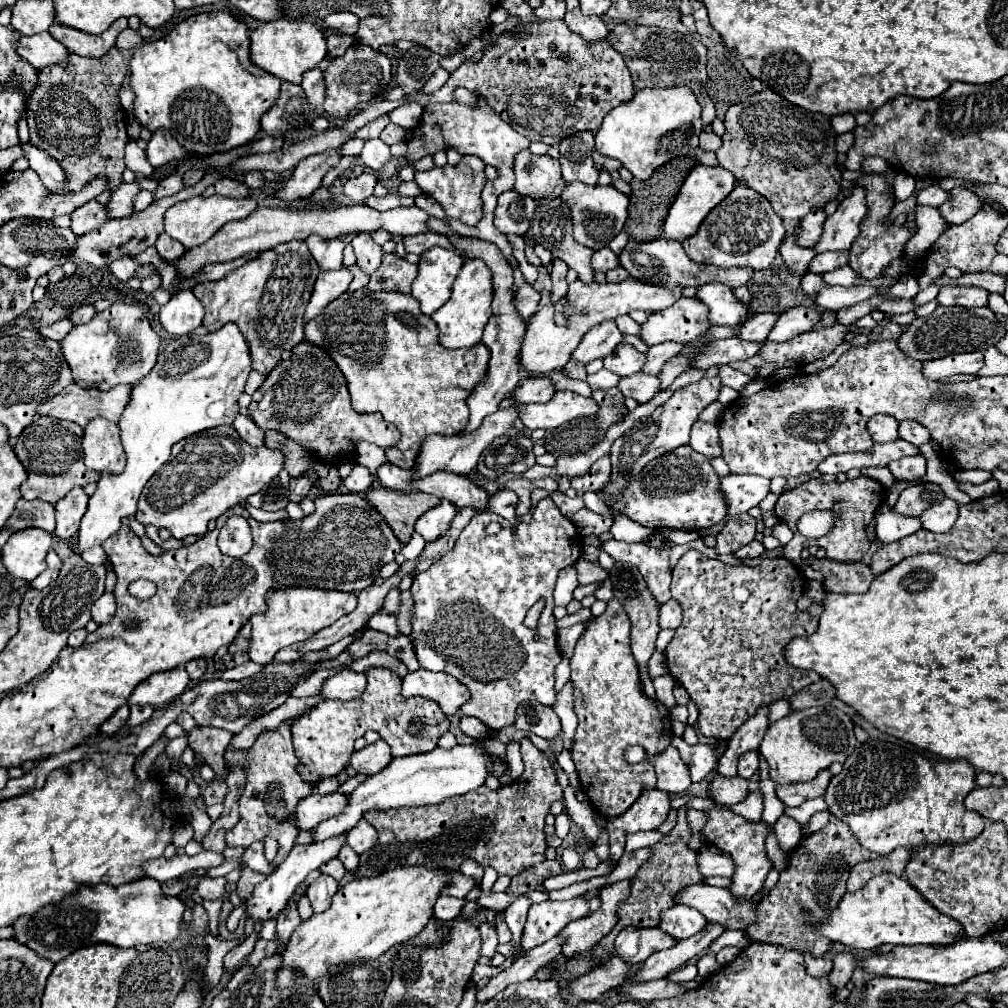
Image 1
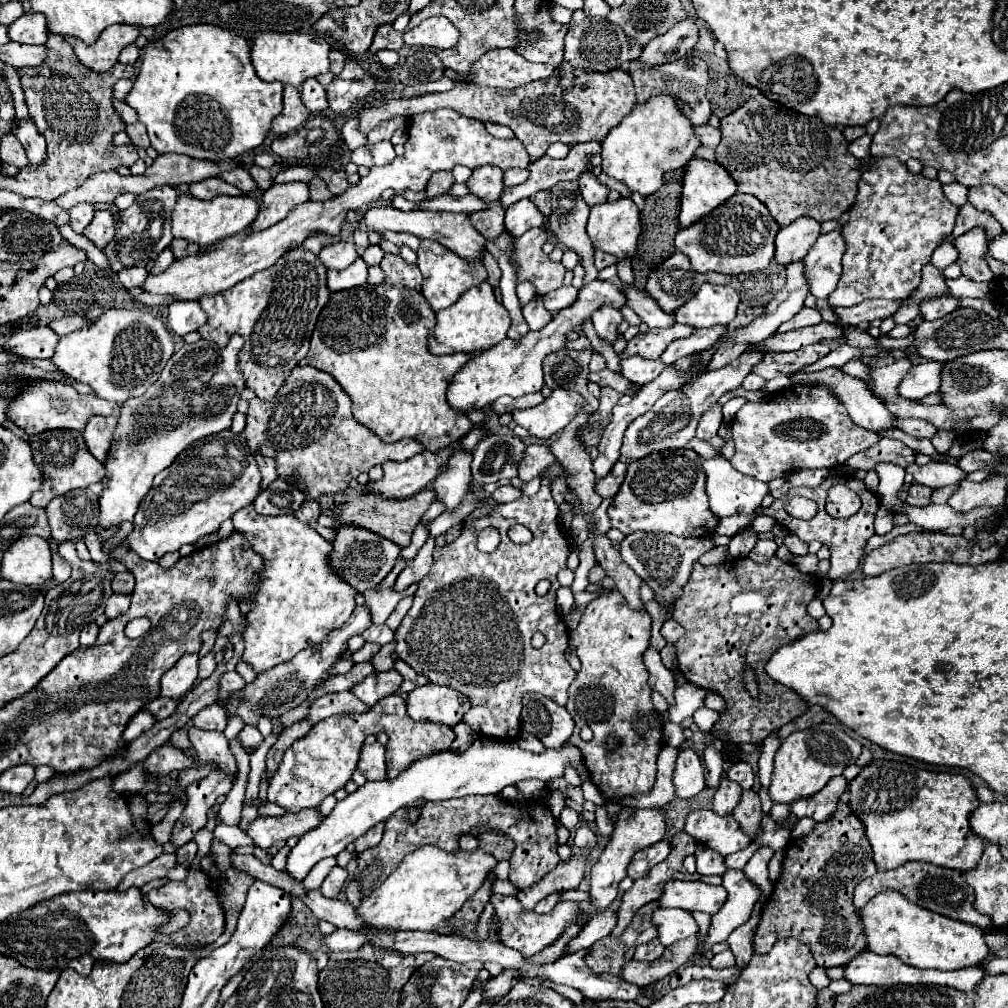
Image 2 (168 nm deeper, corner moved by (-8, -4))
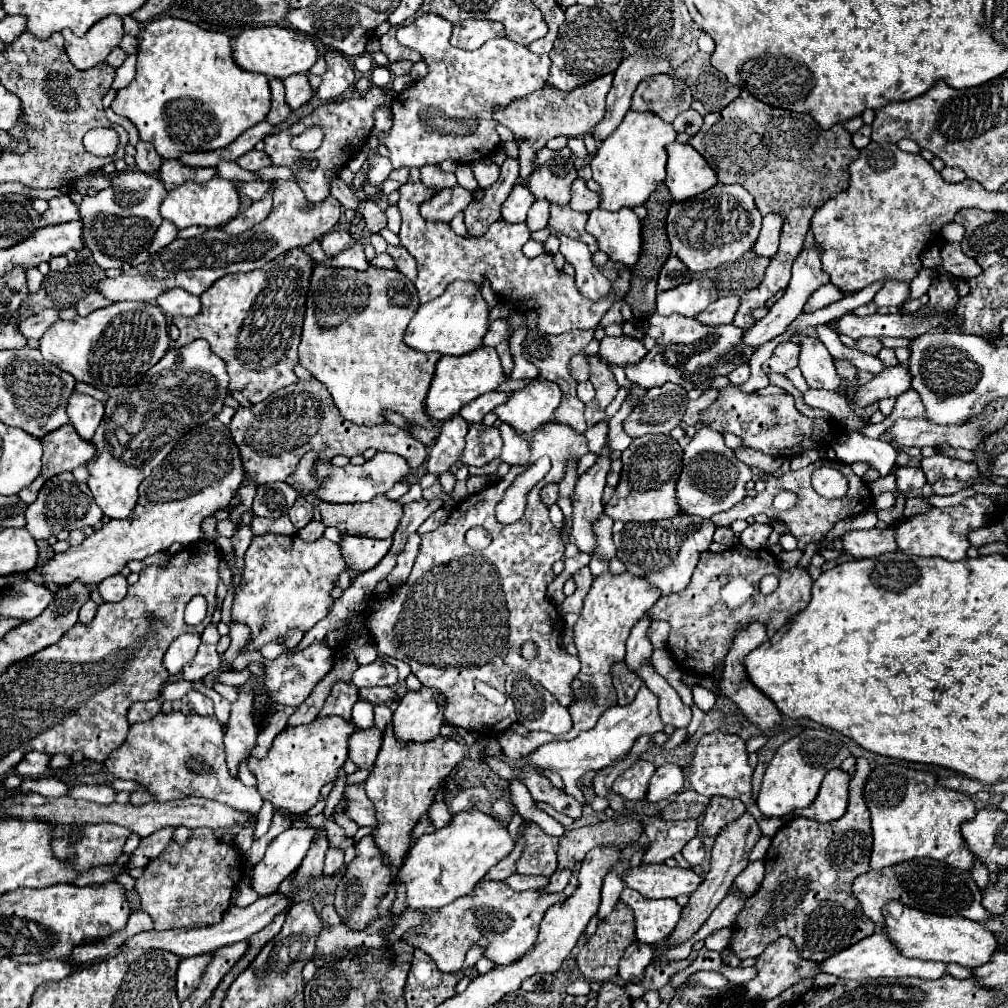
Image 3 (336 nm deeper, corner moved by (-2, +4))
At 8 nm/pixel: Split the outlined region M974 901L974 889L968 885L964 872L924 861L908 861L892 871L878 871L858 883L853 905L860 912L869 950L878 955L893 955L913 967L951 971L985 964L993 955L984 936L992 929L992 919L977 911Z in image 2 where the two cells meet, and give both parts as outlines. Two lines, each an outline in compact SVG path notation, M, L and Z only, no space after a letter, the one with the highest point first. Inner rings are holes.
M908 861L892 871L878 871L873 877L869 877L854 889L854 908L860 912L871 899L885 891L898 891L905 897L905 900L911 901L914 905L938 913L945 918L955 919L957 922L968 923L977 926L984 933L992 929L992 919L986 913L980 913L974 907L975 892L966 880L964 872L938 867L933 863L924 861Z
M889 890L876 895L860 909L860 917L869 950L878 955L898 957L906 965L951 971L985 964L993 955L982 929L918 907L905 900L898 891Z

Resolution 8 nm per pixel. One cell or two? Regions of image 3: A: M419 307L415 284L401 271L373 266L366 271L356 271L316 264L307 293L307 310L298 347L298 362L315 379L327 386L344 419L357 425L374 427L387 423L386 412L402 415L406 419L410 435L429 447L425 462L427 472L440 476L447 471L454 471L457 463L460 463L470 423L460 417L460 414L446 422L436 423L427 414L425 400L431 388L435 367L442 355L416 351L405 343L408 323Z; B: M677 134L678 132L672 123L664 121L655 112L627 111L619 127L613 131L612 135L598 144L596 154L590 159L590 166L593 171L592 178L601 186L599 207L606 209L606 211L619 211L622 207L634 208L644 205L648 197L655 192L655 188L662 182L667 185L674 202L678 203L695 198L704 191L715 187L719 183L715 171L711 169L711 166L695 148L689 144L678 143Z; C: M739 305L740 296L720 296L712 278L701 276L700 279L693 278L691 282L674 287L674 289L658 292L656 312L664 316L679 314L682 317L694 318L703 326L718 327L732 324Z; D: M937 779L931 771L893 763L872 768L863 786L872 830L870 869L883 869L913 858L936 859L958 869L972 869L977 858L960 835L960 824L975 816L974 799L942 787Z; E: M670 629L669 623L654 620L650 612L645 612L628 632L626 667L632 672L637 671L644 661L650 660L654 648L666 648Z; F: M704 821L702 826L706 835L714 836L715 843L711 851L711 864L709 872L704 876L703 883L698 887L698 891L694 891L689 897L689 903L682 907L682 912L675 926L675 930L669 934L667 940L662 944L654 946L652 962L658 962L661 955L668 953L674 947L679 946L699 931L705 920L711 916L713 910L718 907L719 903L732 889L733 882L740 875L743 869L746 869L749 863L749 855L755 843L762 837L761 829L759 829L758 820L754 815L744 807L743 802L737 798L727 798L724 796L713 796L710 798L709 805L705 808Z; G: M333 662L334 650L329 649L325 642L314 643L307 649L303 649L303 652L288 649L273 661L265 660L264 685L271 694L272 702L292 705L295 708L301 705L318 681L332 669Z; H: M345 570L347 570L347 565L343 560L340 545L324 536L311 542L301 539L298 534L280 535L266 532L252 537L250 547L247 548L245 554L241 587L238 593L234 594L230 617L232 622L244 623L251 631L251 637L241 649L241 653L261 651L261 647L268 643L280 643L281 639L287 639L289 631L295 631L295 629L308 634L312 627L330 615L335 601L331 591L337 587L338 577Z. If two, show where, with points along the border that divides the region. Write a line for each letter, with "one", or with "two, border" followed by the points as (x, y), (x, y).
A: two, border (439, 423), (437, 435), (429, 447)
B: two, border (676, 140), (667, 147), (664, 182)
C: two, border (720, 297), (706, 307), (694, 317)
D: one
E: two, border (654, 620), (649, 625), (648, 632), (653, 648)
F: two, border (745, 809), (737, 818), (727, 823), (715, 836)
G: one
H: one

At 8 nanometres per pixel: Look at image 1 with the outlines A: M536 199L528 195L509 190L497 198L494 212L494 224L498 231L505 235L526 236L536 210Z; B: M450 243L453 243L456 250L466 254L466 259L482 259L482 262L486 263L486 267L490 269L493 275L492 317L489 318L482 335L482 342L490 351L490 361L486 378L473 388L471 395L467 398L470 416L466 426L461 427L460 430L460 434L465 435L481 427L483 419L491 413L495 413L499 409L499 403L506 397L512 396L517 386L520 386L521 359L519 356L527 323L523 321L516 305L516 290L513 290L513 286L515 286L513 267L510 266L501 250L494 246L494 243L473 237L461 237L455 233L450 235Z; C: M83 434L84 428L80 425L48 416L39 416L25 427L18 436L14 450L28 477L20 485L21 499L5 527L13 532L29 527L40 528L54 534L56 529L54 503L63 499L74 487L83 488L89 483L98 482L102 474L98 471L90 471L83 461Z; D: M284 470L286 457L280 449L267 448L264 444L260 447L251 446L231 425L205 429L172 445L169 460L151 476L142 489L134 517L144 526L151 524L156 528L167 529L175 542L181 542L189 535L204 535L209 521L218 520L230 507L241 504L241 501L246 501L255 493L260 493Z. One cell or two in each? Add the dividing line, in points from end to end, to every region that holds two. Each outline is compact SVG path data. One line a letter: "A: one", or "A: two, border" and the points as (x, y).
A: one
B: one
C: two, border (21, 498), (42, 499), (53, 504)
D: one

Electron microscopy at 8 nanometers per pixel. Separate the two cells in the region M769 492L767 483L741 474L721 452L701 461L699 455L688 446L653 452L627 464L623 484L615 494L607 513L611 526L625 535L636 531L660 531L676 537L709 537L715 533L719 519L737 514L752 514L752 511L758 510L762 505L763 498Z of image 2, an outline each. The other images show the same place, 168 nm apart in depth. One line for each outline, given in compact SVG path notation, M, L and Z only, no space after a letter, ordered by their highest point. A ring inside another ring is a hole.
M688 447L653 452L644 458L627 464L621 488L615 494L607 511L611 526L625 535L636 531L660 531L676 537L709 537L715 533L719 518L713 515L705 493L706 472L703 470L699 455Z
M719 451L701 462L706 472L705 493L707 493L708 505L713 515L719 519L737 514L752 514L752 511L758 510L763 498L770 492L767 483L741 474Z

